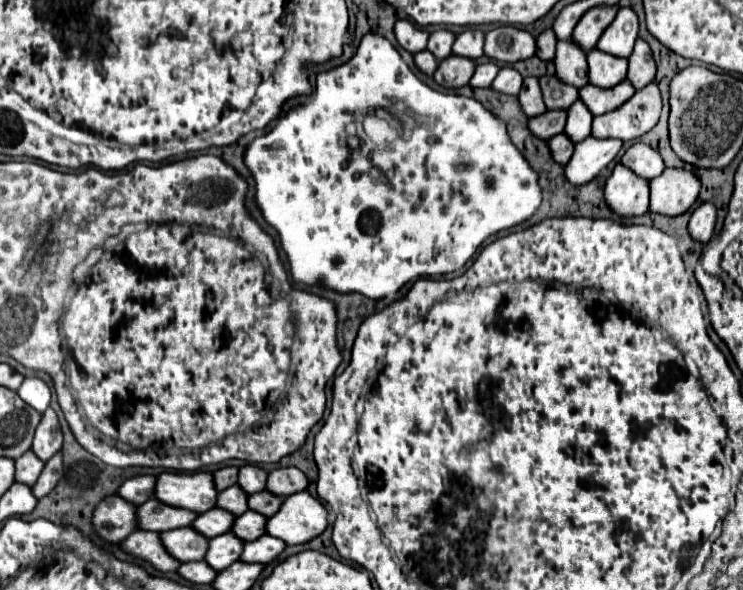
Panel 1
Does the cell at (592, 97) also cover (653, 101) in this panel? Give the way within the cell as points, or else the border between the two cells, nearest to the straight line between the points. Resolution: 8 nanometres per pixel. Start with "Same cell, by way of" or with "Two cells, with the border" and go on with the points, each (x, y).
Two cells, with the border (593, 117), (616, 110), (618, 106), (625, 104), (626, 100), (629, 100), (634, 95), (636, 89)

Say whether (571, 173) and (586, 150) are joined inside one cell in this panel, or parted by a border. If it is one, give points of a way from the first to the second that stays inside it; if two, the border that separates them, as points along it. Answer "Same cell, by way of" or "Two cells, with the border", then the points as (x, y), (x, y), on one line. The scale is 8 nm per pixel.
Same cell, by way of (583, 163)

